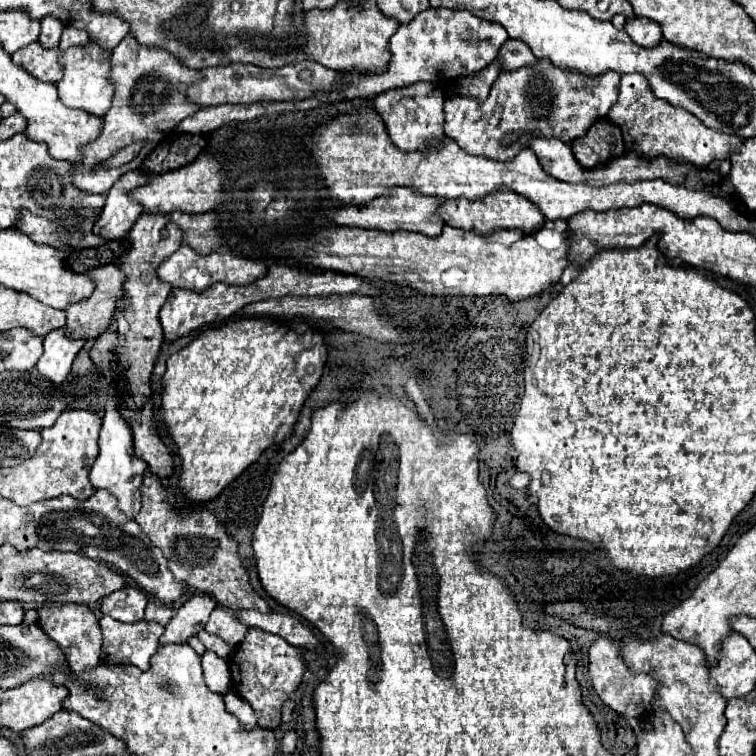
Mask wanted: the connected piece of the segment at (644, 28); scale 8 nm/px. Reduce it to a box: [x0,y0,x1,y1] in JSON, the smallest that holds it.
[624,18,662,46]

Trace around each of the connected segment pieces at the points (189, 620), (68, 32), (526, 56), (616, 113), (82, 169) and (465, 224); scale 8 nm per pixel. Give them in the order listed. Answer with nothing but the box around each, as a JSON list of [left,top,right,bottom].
[[160,594,216,644],[60,28,90,50],[496,38,536,70],[608,74,742,168],[72,34,200,194],[442,190,544,234]]

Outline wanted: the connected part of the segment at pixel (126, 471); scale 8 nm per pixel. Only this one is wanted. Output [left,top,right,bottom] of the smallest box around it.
[90,398,148,518]

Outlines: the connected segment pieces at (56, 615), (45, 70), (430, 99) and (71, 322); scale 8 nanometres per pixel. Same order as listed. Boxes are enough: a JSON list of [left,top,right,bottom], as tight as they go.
[[38,604,102,672],[12,42,62,84],[374,82,444,150],[66,262,126,338]]

